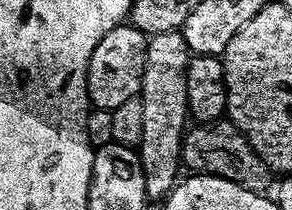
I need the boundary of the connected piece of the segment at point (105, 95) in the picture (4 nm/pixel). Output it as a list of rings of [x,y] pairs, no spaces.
[[[124,23],[113,27],[113,31],[93,47],[87,68],[87,100],[94,108],[113,110],[142,94],[148,40],[148,34],[142,33],[137,26]]]

